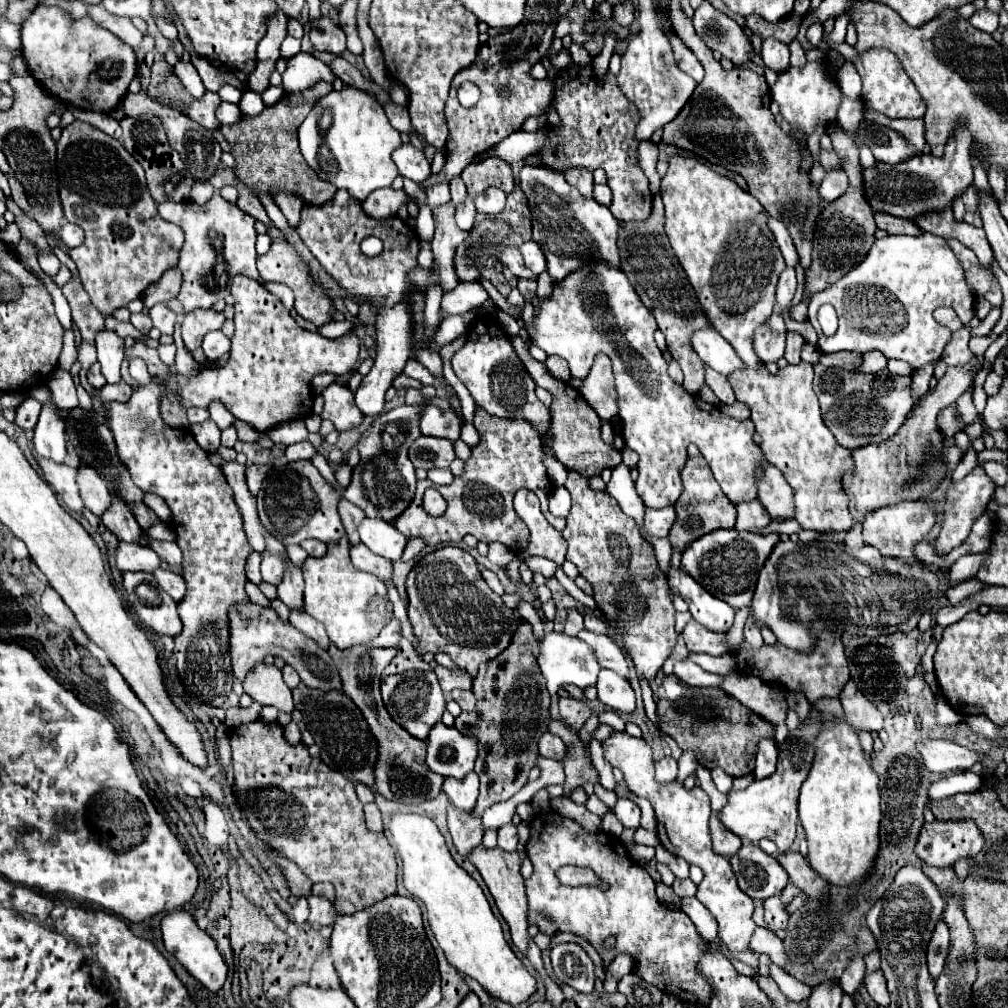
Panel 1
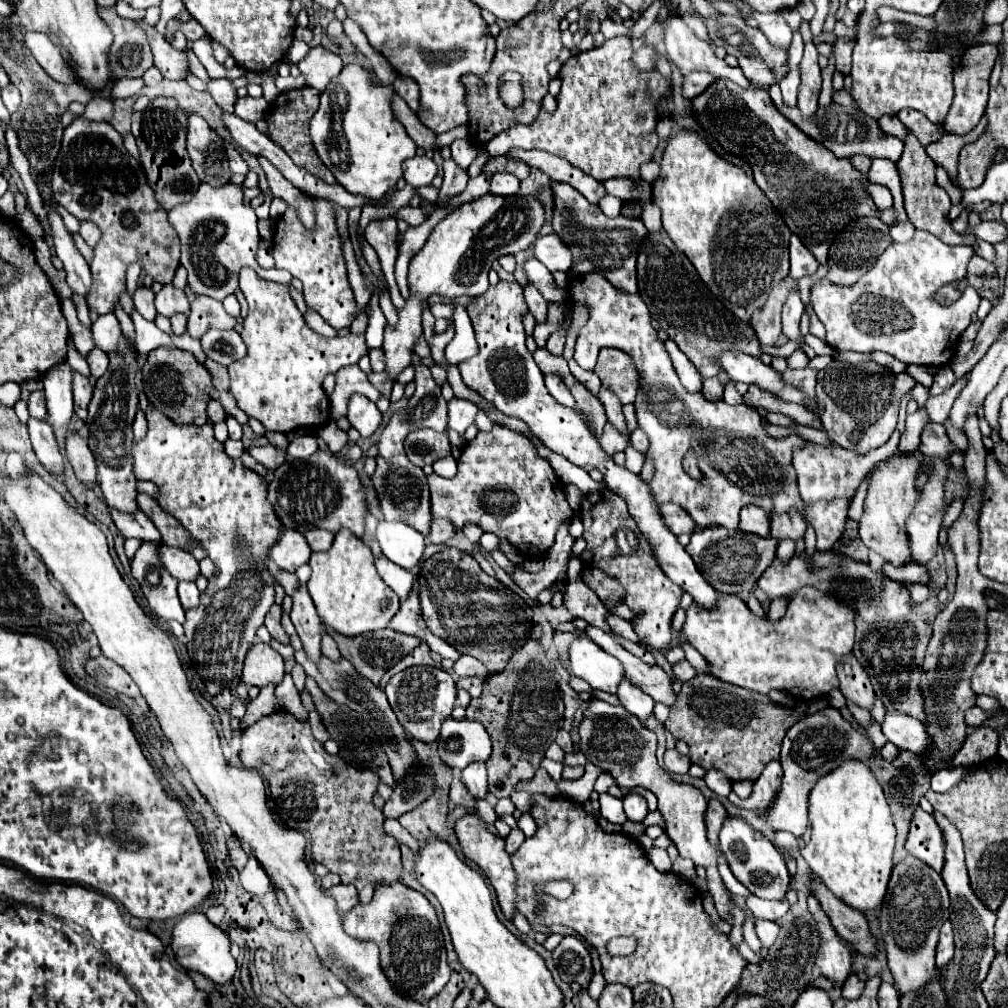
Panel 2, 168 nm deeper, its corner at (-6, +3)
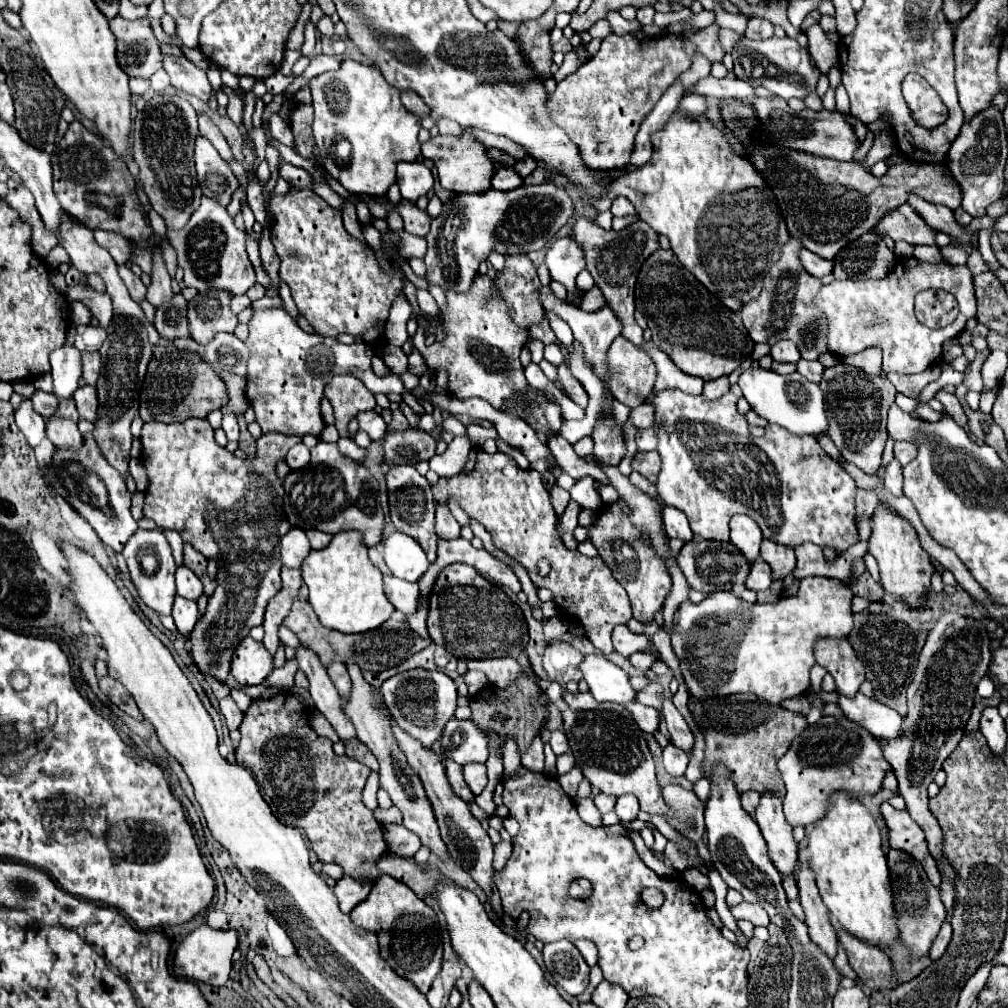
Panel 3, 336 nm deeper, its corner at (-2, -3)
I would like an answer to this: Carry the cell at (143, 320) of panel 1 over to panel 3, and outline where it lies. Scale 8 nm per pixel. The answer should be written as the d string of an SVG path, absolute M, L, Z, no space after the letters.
M121 265L121 267L119 267L119 277L121 277L123 283L127 285L129 295L131 295L135 301L145 299L145 285L143 285L143 281L141 281L127 265Z

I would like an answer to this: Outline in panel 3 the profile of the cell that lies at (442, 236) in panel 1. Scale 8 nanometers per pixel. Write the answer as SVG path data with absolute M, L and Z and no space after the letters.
M463 129L461 135L437 135L431 137L427 143L421 145L423 157L429 157L437 171L439 181L447 191L453 193L483 193L491 189L491 177L493 177L493 163L489 157L489 147L481 143L471 129Z

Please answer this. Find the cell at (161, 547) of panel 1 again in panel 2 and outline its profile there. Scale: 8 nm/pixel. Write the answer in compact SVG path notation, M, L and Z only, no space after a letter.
M111 511L111 517L117 529L123 533L123 537L137 537L143 541L161 543L161 533L153 527L151 519L143 511L137 511L135 515L123 515L119 511Z

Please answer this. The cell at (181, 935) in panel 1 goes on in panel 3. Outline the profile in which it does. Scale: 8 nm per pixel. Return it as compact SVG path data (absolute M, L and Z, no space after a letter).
M201 925L195 931L191 931L177 947L177 953L173 959L173 971L185 979L209 983L213 987L221 987L229 979L231 955L237 949L237 945L239 945L239 933L235 929L215 931L209 925Z

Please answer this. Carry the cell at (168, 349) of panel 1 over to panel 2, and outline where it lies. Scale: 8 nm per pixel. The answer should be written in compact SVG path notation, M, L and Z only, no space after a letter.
M137 311L131 313L131 319L133 319L133 323L135 323L135 333L137 333L135 345L137 345L139 357L141 357L143 361L147 359L149 351L153 351L153 349L157 349L157 347L161 346L173 346L171 337L168 334L159 331L155 323L145 321Z

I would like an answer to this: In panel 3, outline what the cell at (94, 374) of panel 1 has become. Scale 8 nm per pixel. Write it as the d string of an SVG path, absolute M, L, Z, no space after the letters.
M83 351L83 379L87 385L95 385L101 369L101 357L97 351Z

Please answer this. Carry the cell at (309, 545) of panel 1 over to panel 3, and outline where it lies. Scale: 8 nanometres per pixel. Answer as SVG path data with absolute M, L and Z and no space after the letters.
M309 529L307 531L307 537L309 537L309 541L311 541L311 547L313 549L323 549L323 547L327 547L329 545L329 541L331 541L331 533L325 533L325 531L317 531L317 529Z

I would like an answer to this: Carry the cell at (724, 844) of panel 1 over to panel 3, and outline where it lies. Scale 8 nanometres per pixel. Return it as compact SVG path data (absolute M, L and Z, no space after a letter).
M679 785L661 787L661 795L669 807L669 811L665 813L667 823L677 833L689 837L691 841L699 841L705 833L705 823L703 823L705 803L701 803L693 791L687 791Z

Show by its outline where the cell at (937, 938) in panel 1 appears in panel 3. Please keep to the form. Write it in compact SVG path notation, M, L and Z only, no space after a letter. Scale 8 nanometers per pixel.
M945 921L945 923L941 925L939 935L935 937L935 941L933 941L933 945L931 945L929 957L931 957L933 961L937 961L937 959L939 959L939 957L945 953L945 949L947 949L949 941L951 941L951 925L949 925L949 921Z

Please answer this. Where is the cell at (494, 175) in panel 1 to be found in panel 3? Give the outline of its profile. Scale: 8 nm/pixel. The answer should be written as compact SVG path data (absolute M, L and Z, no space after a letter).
M525 157L525 159L517 161L513 167L515 167L515 171L517 171L521 177L527 177L527 175L537 167L537 163L535 163L533 157Z

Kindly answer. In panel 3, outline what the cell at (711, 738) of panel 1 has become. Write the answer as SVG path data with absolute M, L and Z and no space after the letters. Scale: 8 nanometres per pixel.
M753 693L713 697L705 701L689 699L689 709L699 729L705 735L705 775L711 773L711 765L723 763L731 769L739 793L775 793L779 799L785 795L785 785L777 769L777 761L787 753L793 739L807 727L807 719L799 713L787 711L781 705L771 705Z

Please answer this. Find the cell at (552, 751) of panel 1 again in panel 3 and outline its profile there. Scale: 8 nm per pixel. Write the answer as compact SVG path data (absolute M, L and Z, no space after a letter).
M553 731L549 743L551 743L551 749L555 751L555 755L563 755L569 751L569 743L567 743L567 737L563 731Z

